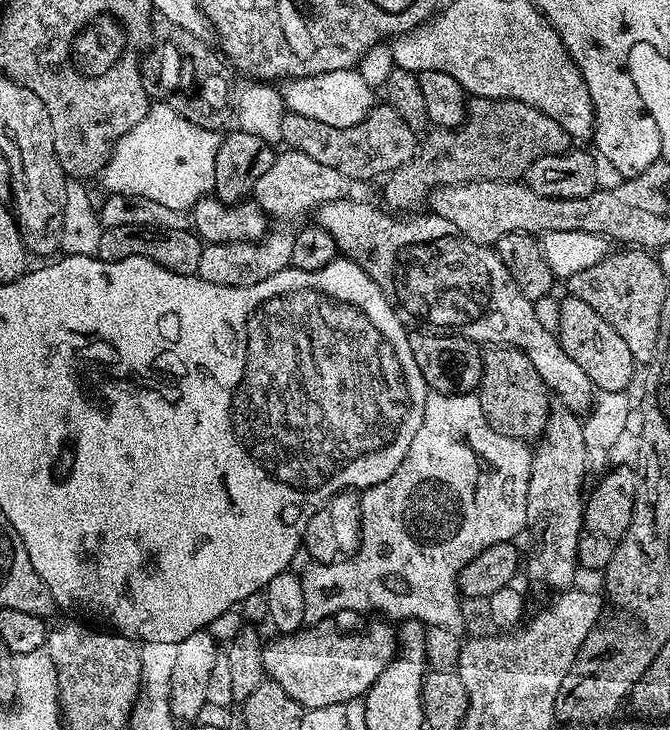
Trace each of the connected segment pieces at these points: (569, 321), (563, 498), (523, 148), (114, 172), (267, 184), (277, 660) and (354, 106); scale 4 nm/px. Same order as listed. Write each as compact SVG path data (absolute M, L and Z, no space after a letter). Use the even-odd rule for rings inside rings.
M565 295L560 301L561 322L558 329L558 343L582 370L586 370L586 378L590 378L593 389L600 392L624 392L631 382L632 375L638 368L638 361L630 354L630 346L618 338L618 330L597 314L582 298Z
M553 403L548 409L548 421L544 427L544 435L540 437L532 452L532 465L528 470L528 507L533 521L544 520L544 529L540 532L540 545L532 556L532 561L527 561L526 572L536 584L544 588L556 588L555 590L571 589L577 582L576 551L578 550L578 538L584 521L585 497L580 496L580 487L584 484L584 471L588 468L588 456L590 450L584 441L584 425L581 417L572 412L565 404Z
M472 96L467 101L464 120L457 128L433 127L428 137L419 141L416 157L406 166L394 170L383 181L383 207L392 214L412 214L425 207L432 192L445 184L469 184L479 180L514 180L527 177L530 166L538 162L538 158L546 158L550 154L569 151L574 141L571 136L554 122L542 110L534 106L526 106L526 102L517 100L499 100L485 96Z
M153 103L146 118L117 142L102 181L109 193L151 198L162 206L170 206L170 210L188 212L214 189L214 162L221 139L219 131L195 125L168 104Z
M291 150L281 151L276 160L258 178L254 186L252 196L262 206L262 210L273 221L276 220L296 220L299 216L311 213L326 202L345 199L349 195L348 188L350 182L338 170L333 170L330 166L325 166L323 162L318 162L314 158L309 158L301 152Z
M316 622L311 626L303 626L297 632L277 635L263 645L264 675L267 679L278 682L294 702L298 702L306 710L322 706L346 705L352 699L364 698L375 680L393 659L398 656L398 632L391 623L372 624L364 633L339 632L331 628L331 623Z
M351 68L286 80L278 89L287 111L314 118L314 122L326 122L326 126L335 128L362 122L362 118L366 118L366 114L370 114L370 110L378 103L377 89L368 85L358 70Z

